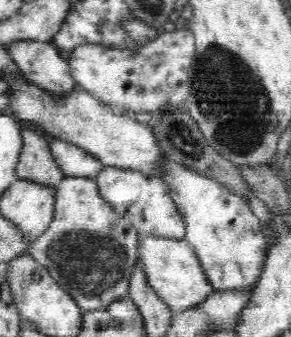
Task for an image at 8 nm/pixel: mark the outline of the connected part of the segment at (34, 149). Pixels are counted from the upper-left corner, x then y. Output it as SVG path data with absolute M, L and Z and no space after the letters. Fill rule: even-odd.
M29 128L20 131L22 150L16 168L18 178L57 185L65 177L65 173L53 156L49 141Z

